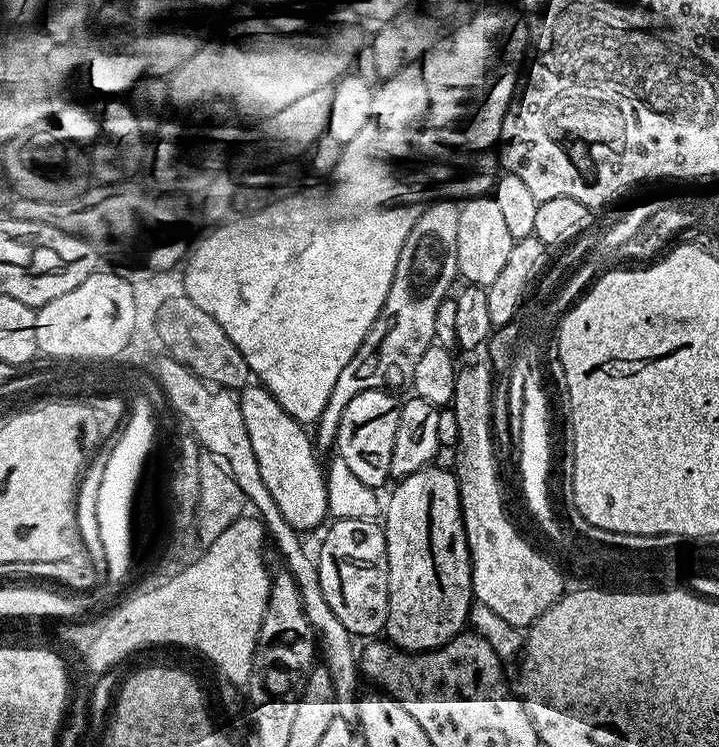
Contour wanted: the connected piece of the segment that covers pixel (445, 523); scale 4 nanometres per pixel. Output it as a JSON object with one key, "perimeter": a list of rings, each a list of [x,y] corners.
{"perimeter":[[[429,466],[418,470],[414,474],[403,477],[400,484],[392,492],[392,497],[387,497],[386,507],[382,512],[382,527],[386,538],[386,554],[388,555],[388,617],[384,632],[387,639],[397,648],[403,648],[405,652],[429,652],[435,648],[441,648],[446,642],[450,642],[460,632],[465,631],[470,620],[470,613],[474,603],[472,594],[472,553],[468,550],[468,535],[464,529],[464,515],[460,509],[460,487],[455,475],[444,468]]]}

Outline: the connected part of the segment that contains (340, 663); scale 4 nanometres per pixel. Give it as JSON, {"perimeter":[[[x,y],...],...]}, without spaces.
{"perimeter":[[[304,548],[301,552],[296,552],[296,556],[288,552],[283,559],[288,571],[294,574],[295,581],[298,582],[302,594],[303,610],[317,635],[323,665],[330,674],[331,681],[334,682],[336,714],[344,721],[354,724],[357,720],[357,706],[360,698],[358,694],[358,682],[360,683],[358,652],[356,645],[354,646],[356,642],[346,630],[346,626],[335,617],[333,610],[327,605],[322,595],[319,565],[310,556],[311,553]]]}

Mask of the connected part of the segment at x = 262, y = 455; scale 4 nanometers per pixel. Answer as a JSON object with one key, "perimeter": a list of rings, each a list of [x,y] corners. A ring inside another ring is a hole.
{"perimeter":[[[263,386],[255,387],[244,388],[238,399],[242,418],[246,418],[246,431],[250,434],[250,442],[262,470],[262,482],[266,482],[266,490],[270,490],[270,498],[278,502],[282,518],[286,518],[297,532],[307,534],[311,528],[318,527],[320,523],[323,525],[329,519],[325,465],[322,460],[320,464],[316,457],[318,448],[309,429],[288,414]]]}

